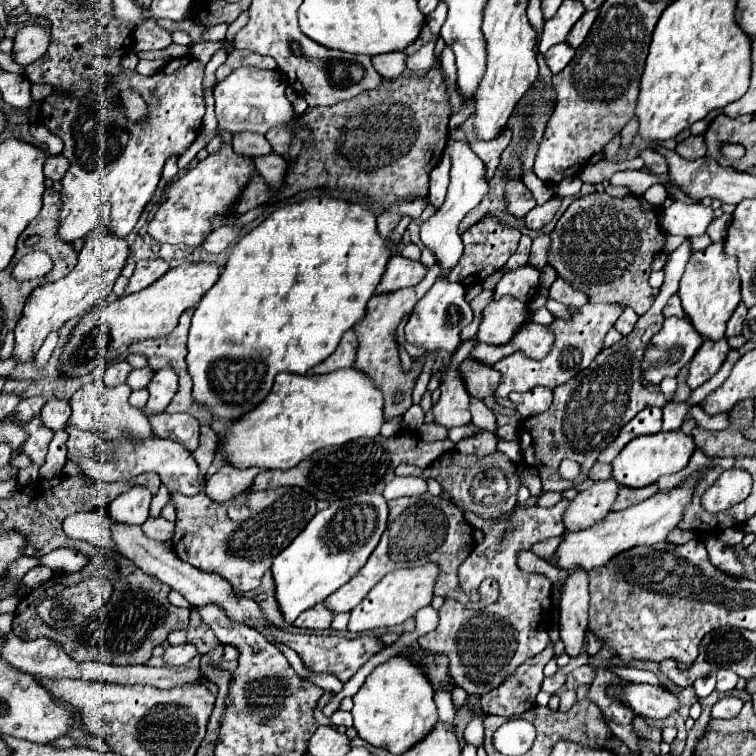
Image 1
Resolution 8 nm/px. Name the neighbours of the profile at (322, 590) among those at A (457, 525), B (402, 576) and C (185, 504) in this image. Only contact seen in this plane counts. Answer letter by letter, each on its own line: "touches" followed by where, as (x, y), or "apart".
A: touches (369, 556)
B: apart
C: touches (293, 540)

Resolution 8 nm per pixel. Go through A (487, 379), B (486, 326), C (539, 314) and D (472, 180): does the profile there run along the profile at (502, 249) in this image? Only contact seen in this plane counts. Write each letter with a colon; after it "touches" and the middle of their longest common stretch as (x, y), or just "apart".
A: apart
B: apart
C: apart
D: touches (461, 254)

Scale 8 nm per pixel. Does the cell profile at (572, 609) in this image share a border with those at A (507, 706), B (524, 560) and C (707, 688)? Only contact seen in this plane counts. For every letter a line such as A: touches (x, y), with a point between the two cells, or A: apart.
A: touches (559, 630)
B: touches (565, 578)
C: apart

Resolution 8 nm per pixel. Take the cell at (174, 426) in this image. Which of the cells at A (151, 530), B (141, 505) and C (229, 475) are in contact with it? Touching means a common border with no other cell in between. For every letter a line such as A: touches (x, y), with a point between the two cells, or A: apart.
A: apart
B: apart
C: apart

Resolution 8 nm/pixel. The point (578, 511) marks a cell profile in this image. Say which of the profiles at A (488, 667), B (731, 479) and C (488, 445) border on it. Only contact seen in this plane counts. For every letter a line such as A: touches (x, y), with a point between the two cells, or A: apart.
A: touches (564, 515)
B: apart
C: apart

